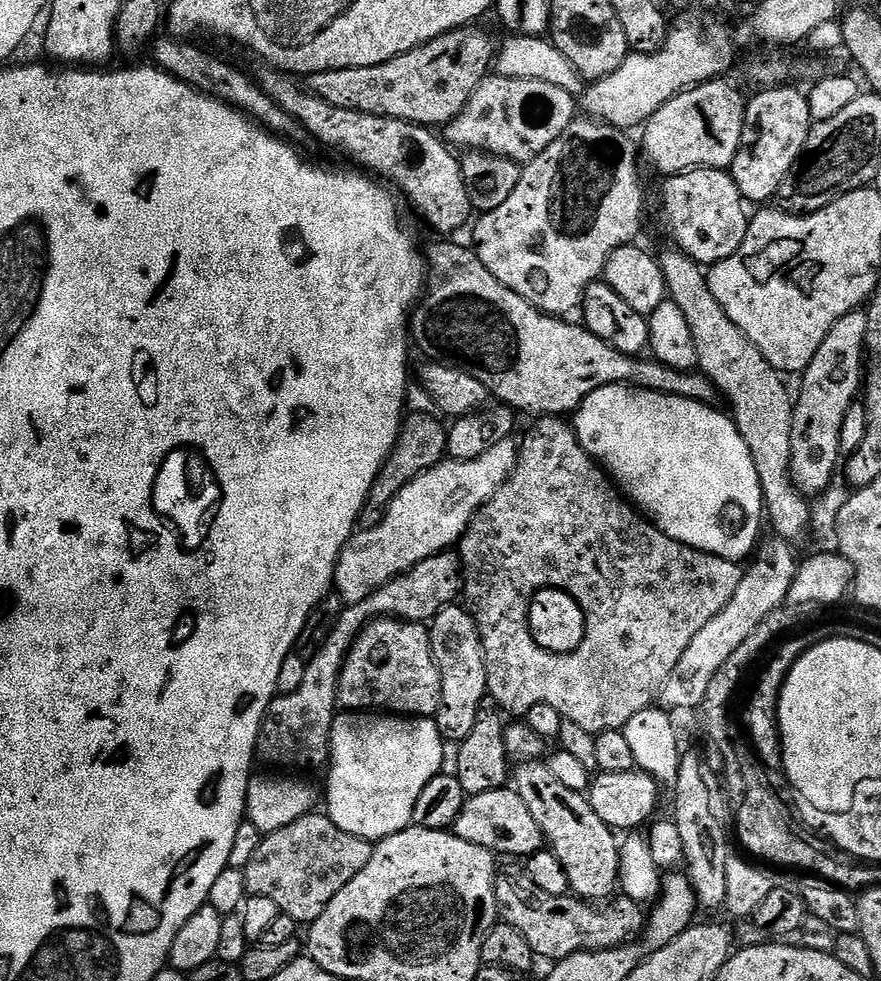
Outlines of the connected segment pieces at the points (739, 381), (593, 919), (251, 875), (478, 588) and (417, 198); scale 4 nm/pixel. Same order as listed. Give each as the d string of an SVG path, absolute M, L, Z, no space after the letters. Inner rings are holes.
M671 251L659 253L660 269L666 278L669 297L676 303L678 310L682 310L682 315L690 326L690 334L694 334L694 346L698 349L700 359L699 371L708 377L708 381L716 387L717 393L728 399L727 407L730 409L730 415L736 421L746 446L750 446L750 454L754 458L754 470L758 470L758 482L762 486L766 516L769 521L772 519L772 528L776 531L773 533L781 540L797 542L796 540L802 539L807 534L808 527L812 524L812 512L808 509L809 501L794 486L790 474L793 393L788 393L788 388L784 385L785 377L777 372L774 366L770 366L770 362L766 362L762 350L758 350L758 346L754 346L754 342L750 342L750 338L746 338L746 334L738 330L734 322L730 322L730 314L726 314L722 306L718 306L718 298L714 298L714 290L710 290L705 265L690 258L684 252Z
M520 870L520 872L501 871L496 877L496 900L503 919L510 926L514 926L518 930L518 934L522 934L522 938L526 938L526 942L530 942L533 957L545 956L548 962L564 960L575 952L610 950L635 941L646 928L646 912L643 912L645 909L628 896L621 895L619 899L616 908L591 908L588 905L591 903L587 899L577 898L572 894L555 896L546 894L546 890L538 890L538 886L534 886L534 882L524 870Z
M316 815L300 816L298 822L267 833L249 858L248 868L243 869L247 895L270 898L283 915L294 918L300 926L315 924L334 894L366 870L374 847L371 840L346 834L328 815Z
M545 416L539 421L533 436L528 436L518 448L518 459L512 477L500 487L484 504L472 519L472 524L464 531L464 536L458 545L458 559L462 565L462 596L466 607L476 620L480 631L480 641L484 647L486 662L486 678L488 679L488 696L500 705L509 717L524 718L534 706L554 706L558 714L565 720L574 722L574 726L582 726L582 730L593 734L601 732L619 732L624 729L634 714L639 714L657 703L660 691L666 686L670 674L674 674L674 666L678 666L678 658L686 654L686 646L694 642L698 630L722 610L740 585L742 568L735 560L718 558L709 552L686 546L674 538L670 538L662 530L658 530L651 520L645 518L625 497L621 489L610 479L587 450L580 445L576 437L576 429L567 419L558 416ZM543 588L560 588L569 592L582 606L586 614L586 638L582 638L582 646L573 652L551 652L542 650L528 629L528 607L536 592Z
M260 66L260 69L254 72L254 79L260 89L266 94L270 94L270 98L274 98L274 102L283 112L293 116L304 127L304 131L309 137L317 136L322 143L329 144L330 147L337 148L340 152L345 152L356 163L353 165L363 166L369 173L379 177L381 181L387 182L389 185L391 185L390 183L397 184L404 191L405 198L416 207L417 214L434 231L456 232L459 228L466 227L465 229L467 229L469 227L474 216L474 209L463 178L461 157L441 137L440 141L432 133L435 131L431 127L411 124L398 118L371 116L354 110L342 110L342 106L330 106L330 102L322 102L322 98L318 98L313 92L308 91L295 75L271 66Z

